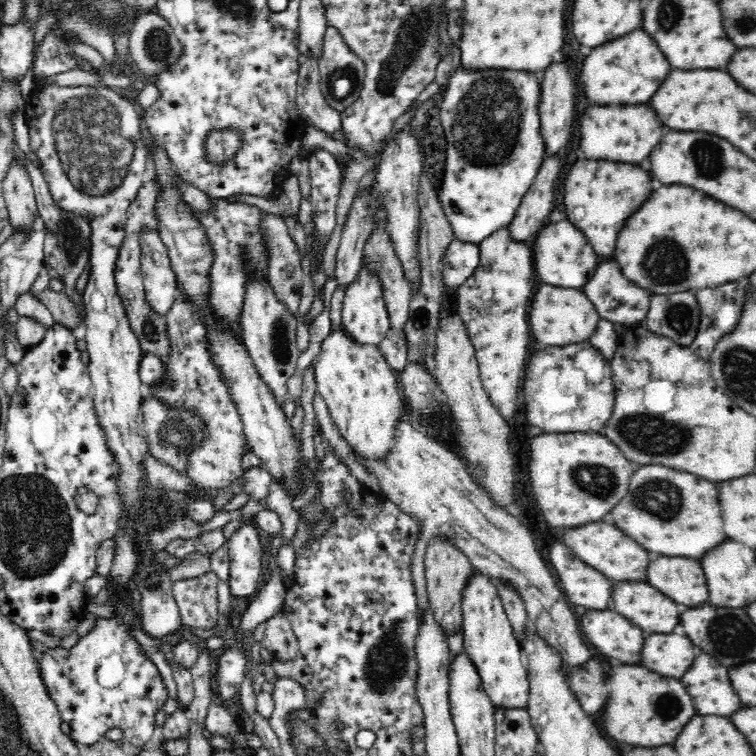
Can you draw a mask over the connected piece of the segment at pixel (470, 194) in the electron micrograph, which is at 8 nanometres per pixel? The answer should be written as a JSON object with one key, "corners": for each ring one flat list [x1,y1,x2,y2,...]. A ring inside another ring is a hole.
{"corners":[[461,64,449,78,443,99,438,105,447,140,444,176,438,198,458,239,479,244,515,218,524,194,533,186,547,155,540,124,541,96,540,78,528,70,502,67,474,70]]}

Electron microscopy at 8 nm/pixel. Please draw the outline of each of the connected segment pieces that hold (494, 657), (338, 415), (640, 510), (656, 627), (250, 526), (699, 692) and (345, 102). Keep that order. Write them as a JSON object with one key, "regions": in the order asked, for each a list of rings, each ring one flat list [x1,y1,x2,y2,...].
{"regions":[[[482,573,472,574,462,592,463,646,477,667,483,688,500,708,526,709,530,695,527,668,522,661,522,645,514,634,495,583]],[[340,323,338,328,332,328,328,338,324,338,321,342,320,353,312,365,315,370,317,392,326,402,330,416,337,425,340,434,344,436,350,446,354,447,354,451,358,455,364,455,370,459,383,457,393,441,391,434,395,424,400,422,404,416,401,414,402,397,398,393,398,378,394,374,394,368,390,367,390,363,382,355,378,344,356,341]],[[638,466,636,472,632,474,632,478,630,478,630,494,612,510,612,514,609,514,608,518,610,518,610,516,614,516,616,526,622,526,622,530,626,530,626,534,630,534,636,542,642,542,642,546,646,546,646,550,650,550,650,552,654,550,654,552,660,552,660,554,664,554,664,556,690,556,690,558,702,558,706,552,714,550,718,544,722,544,724,540,728,540,726,528,724,528,722,510,720,510,720,498,718,498,718,488,716,488,716,484,712,484,712,482,708,482,708,480,704,480,704,478,698,478,698,476,694,476,694,474,688,474,688,472,670,470,670,468,666,468,666,466]],[[624,582,614,588,614,608,646,632,668,634,680,624,680,604,650,584]],[[244,519,227,540,230,594,248,598,256,592,262,574,264,550,260,544,260,531,254,520]],[[708,654,698,656,698,662,694,662,690,674,682,678,682,684,690,690,696,710,702,716,730,716,742,708,740,696,732,688,728,668]],[[334,26,326,30,323,42,322,56,318,60,320,73,320,90,326,102,334,110,343,111,349,108,360,98,363,91,363,82,366,78,366,63,364,59,344,41,344,37]]]}

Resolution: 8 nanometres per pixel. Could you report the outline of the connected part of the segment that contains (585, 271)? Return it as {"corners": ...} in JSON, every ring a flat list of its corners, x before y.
{"corners":[[567,219,561,222,549,223,544,226,534,242,534,262,536,262,536,274,542,282,554,284,554,286,570,286,580,288,584,286,598,266,598,254,594,252,592,244,584,236,584,232,570,223]]}

